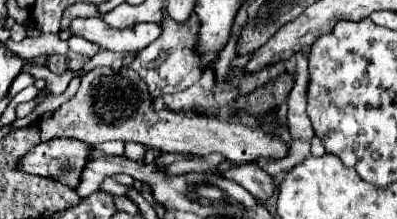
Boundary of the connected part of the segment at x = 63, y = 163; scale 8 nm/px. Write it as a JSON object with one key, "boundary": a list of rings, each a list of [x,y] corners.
{"boundary":[[[75,139],[41,141],[19,159],[19,171],[53,177],[69,187],[77,187],[89,153],[91,145]]]}

